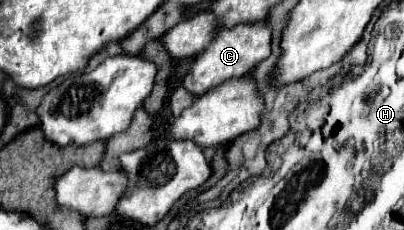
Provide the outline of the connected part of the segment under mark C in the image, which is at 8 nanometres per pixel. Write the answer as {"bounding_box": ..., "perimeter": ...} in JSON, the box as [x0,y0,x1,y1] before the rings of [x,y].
{"bounding_box":[183,23,271,97],"perimeter":[[[247,23],[247,25],[235,25],[231,29],[219,29],[219,33],[213,37],[211,45],[195,57],[191,71],[183,79],[183,87],[199,97],[201,93],[207,93],[207,89],[231,79],[231,77],[245,77],[253,71],[253,67],[269,57],[271,49],[271,31],[265,23]]]}

